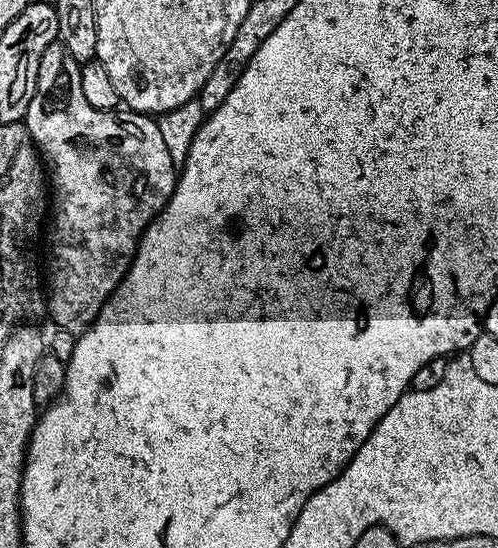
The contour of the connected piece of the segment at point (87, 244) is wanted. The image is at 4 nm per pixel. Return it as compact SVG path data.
M55 42L48 47L39 61L39 77L35 97L31 97L31 105L27 105L27 113L24 117L24 125L30 131L30 137L37 148L44 166L47 168L48 178L51 180L51 219L53 215L53 236L49 239L49 251L53 254L53 260L47 267L47 315L53 318L52 322L58 327L70 329L85 329L93 322L93 318L101 312L101 307L109 299L109 294L121 283L121 278L129 272L133 258L137 252L137 246L141 235L149 228L149 224L156 219L158 213L167 205L171 193L177 184L178 168L171 161L171 153L167 153L167 145L163 141L163 133L159 133L157 119L140 113L124 113L117 115L116 110L100 111L91 106L87 97L83 97L83 85L81 84L81 64L67 53L67 49Z

